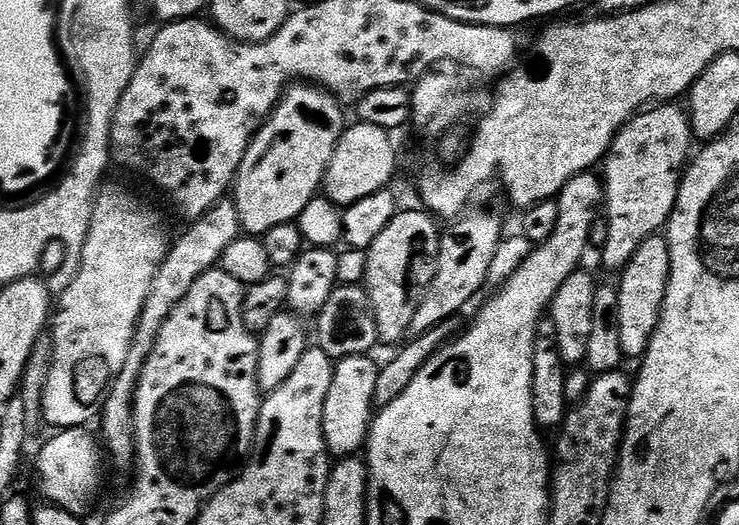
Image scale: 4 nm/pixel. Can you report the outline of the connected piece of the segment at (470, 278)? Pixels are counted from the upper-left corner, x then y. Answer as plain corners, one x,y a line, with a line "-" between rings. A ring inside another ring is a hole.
474,208
451,221
441,231
440,257
434,274
434,282
430,282
430,286
424,290
418,310
414,310
414,319
410,321
408,331
409,337
426,334
434,330
434,326
453,319
460,314
456,312
462,311
483,290
484,283
492,272
496,251
500,248
504,220
492,208

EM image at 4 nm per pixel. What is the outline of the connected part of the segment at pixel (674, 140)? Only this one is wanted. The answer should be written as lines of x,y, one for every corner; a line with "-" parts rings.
664,102
633,116
612,139
612,147
602,161
608,233
606,246
599,249
598,256
613,274
623,272
630,258
638,254
638,246
642,246
646,238
657,235
672,217
682,173
694,145
692,121
687,111
678,105

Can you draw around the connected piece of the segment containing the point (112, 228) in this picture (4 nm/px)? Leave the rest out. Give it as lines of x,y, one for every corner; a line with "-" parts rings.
101,191
97,195
92,205
92,221
86,242
82,246
80,269
67,291
59,293
58,307
50,324
52,348
42,401
42,420
45,425
53,424
56,430
83,428
99,417
108,389
122,366
126,366
126,354
130,354
136,319
142,314
146,294
150,294
150,282
154,282
154,274
158,274
168,256
169,247
168,228
150,205
143,204
128,192

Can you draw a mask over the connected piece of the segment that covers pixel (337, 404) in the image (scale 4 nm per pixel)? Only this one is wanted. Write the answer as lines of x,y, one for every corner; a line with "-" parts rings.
367,355
335,361
334,382
330,382
330,394
326,394
326,406
322,410
322,430
333,457
357,455
368,443
374,419
374,386
378,386
381,369
381,365
375,364
372,359
371,355

